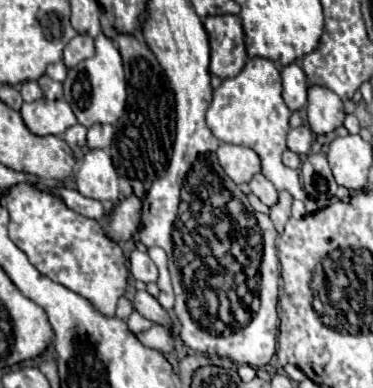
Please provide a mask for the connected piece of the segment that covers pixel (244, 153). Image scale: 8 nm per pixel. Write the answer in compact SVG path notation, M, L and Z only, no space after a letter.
M221 143L217 149L217 157L225 173L237 183L249 183L253 175L261 171L261 159L253 149Z

